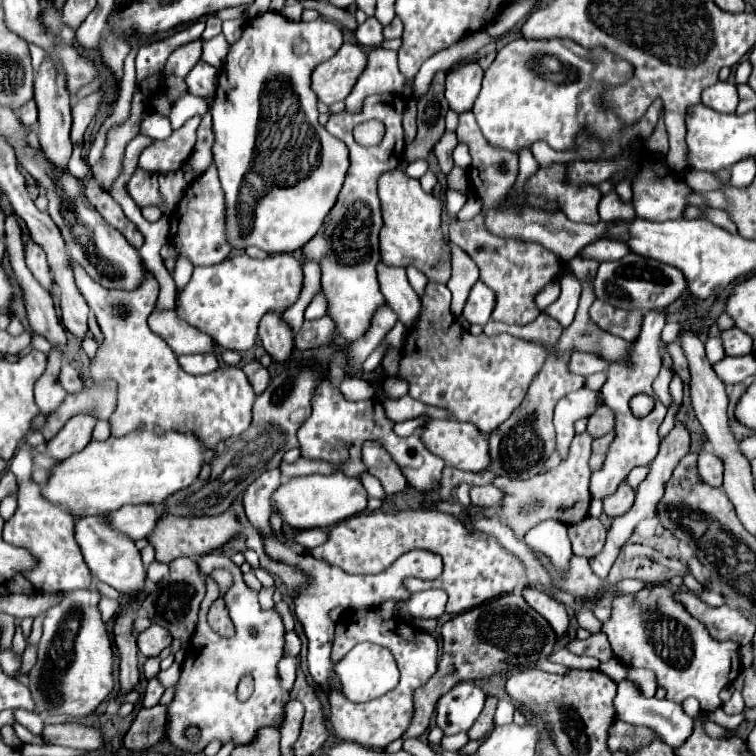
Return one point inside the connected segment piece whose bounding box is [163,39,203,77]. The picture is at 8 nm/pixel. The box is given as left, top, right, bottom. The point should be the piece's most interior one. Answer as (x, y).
(182, 60)

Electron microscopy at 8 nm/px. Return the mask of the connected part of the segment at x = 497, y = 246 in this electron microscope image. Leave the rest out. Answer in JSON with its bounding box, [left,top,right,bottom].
[449,215,561,325]

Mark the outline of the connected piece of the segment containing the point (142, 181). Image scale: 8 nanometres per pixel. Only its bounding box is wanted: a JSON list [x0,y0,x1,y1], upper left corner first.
[127,169,163,208]

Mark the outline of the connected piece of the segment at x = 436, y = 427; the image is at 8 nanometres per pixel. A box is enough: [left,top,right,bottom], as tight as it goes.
[421,421,491,473]

